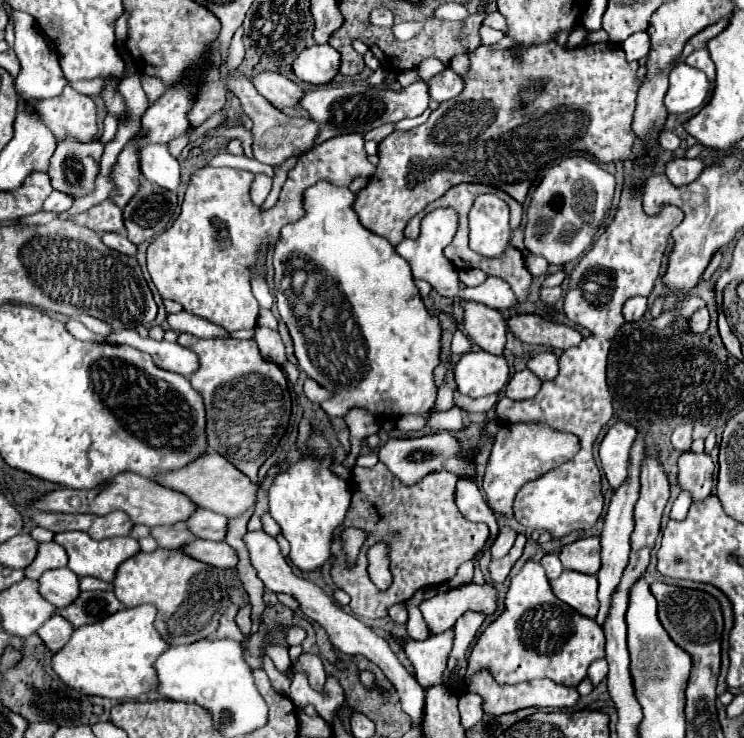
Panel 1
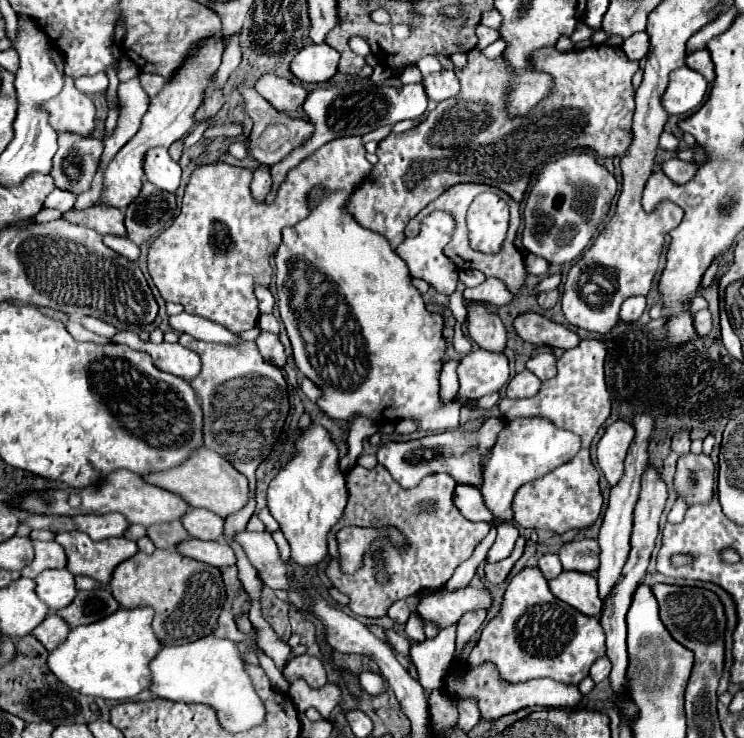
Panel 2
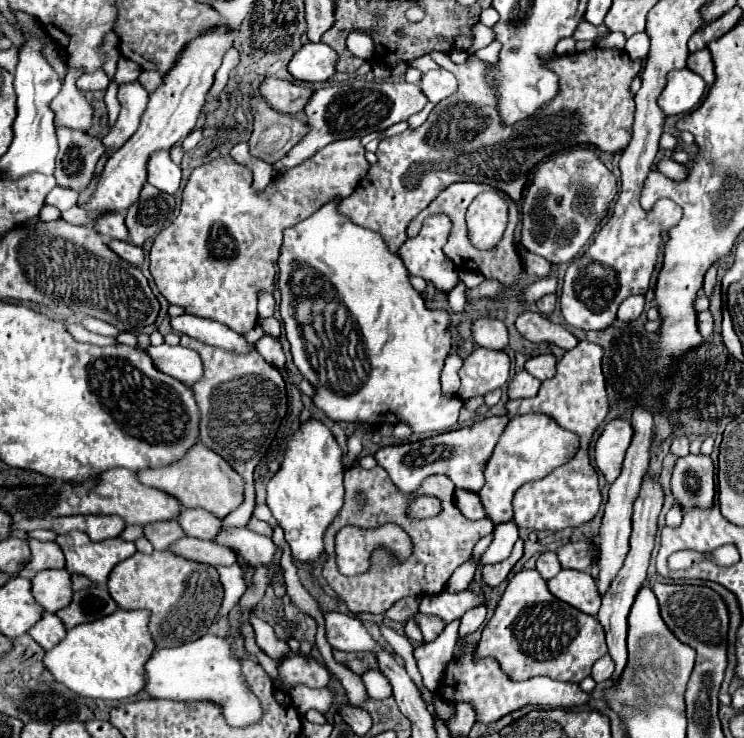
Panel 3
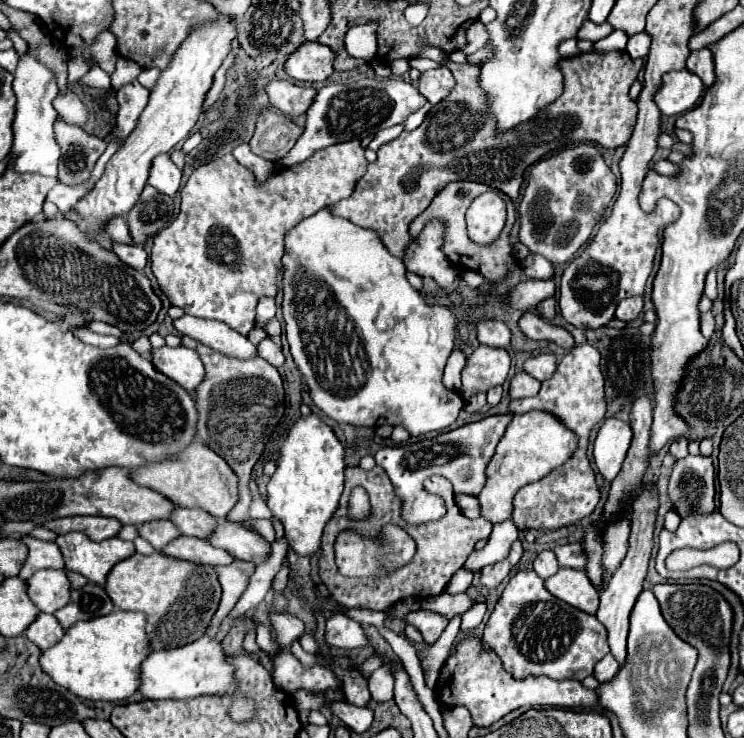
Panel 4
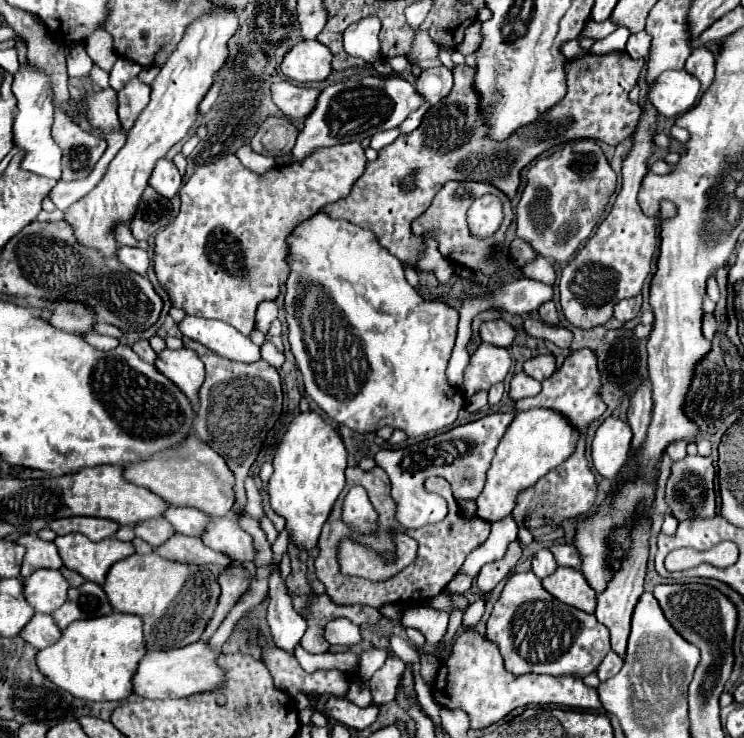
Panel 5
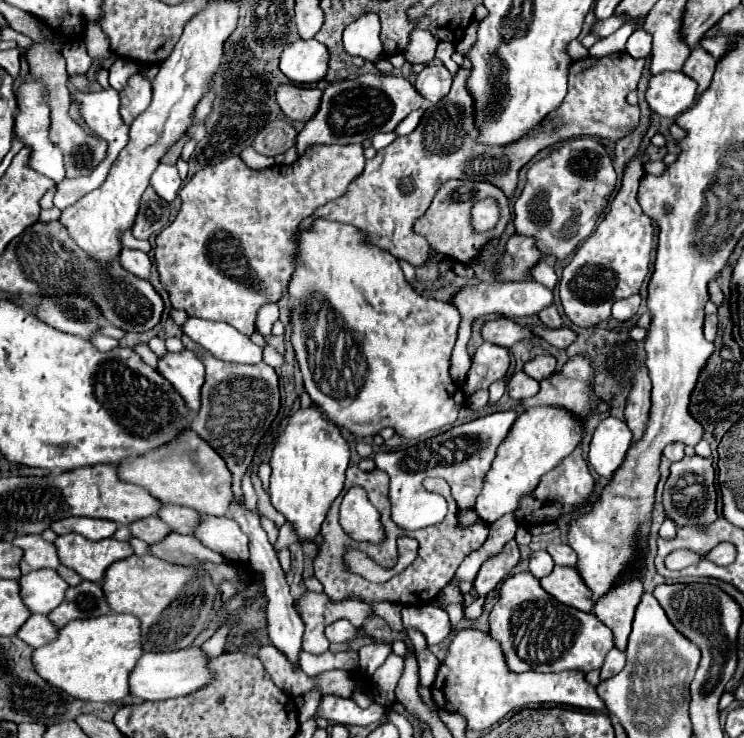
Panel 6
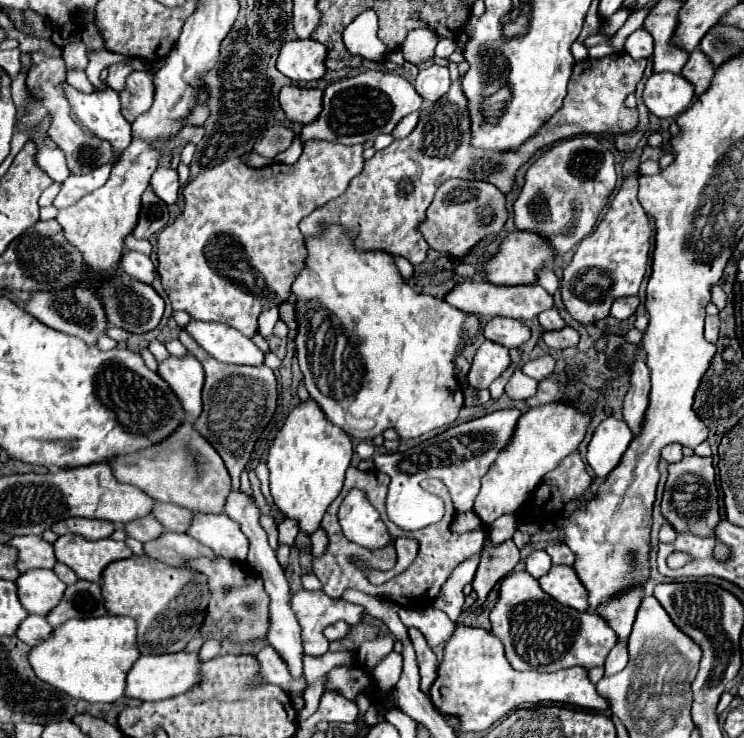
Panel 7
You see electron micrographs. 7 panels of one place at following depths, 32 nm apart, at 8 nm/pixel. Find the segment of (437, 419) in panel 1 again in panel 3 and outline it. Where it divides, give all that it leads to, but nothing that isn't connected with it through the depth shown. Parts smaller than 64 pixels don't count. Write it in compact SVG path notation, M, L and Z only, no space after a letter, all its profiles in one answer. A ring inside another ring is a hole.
M330 200L330 202L322 204L306 220L284 230L284 242L282 242L280 256L278 256L278 282L276 282L276 286L278 286L280 296L282 296L280 314L284 320L288 342L292 346L294 364L298 366L302 376L306 380L310 380L310 384L316 388L314 404L328 418L332 418L336 422L368 422L372 426L406 422L412 426L414 432L446 432L446 430L456 426L458 412L462 408L462 400L458 396L444 396L440 390L440 372L442 372L444 360L446 360L450 346L452 346L452 336L448 334L450 318L442 310L428 310L426 308L420 292L416 292L412 288L412 284L408 280L408 270L404 268L404 262L400 260L400 256L396 256L388 250L388 244L384 242L384 238L378 232L366 230L366 228L354 224L352 220L348 220L346 216L342 216L338 212L338 204L340 204L340 200Z

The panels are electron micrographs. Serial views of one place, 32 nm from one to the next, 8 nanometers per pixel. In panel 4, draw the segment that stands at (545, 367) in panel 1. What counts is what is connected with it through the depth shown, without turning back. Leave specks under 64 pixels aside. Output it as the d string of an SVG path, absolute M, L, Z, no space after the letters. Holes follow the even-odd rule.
M538 354L524 362L524 370L536 380L548 380L556 372L556 356L554 354Z

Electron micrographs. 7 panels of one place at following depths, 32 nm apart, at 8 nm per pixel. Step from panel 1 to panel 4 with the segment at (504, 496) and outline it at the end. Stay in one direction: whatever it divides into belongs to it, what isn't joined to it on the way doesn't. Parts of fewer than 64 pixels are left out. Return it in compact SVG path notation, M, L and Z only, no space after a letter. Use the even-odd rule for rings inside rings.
M528 412L516 414L508 424L504 436L500 438L496 452L486 468L486 486L478 494L482 516L493 524L511 518L513 511L514 494L530 482L544 478L548 472L564 464L574 450L578 448L578 436L564 428L556 416L548 412Z

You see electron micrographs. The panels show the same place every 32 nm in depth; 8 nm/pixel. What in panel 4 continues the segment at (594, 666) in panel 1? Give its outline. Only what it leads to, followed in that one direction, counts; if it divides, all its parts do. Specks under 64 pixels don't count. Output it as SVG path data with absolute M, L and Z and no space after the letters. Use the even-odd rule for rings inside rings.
M606 654L606 656L600 660L600 664L594 666L594 678L596 678L600 684L612 680L612 678L616 676L616 672L618 672L618 664L616 664L616 658L614 658L612 654Z

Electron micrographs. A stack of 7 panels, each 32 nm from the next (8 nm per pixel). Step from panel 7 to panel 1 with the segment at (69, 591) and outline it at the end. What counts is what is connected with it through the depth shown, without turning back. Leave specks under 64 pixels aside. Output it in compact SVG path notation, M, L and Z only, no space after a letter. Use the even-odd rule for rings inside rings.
M82 592L68 608L58 610L60 616L70 620L76 628L100 622L122 608L114 592Z

